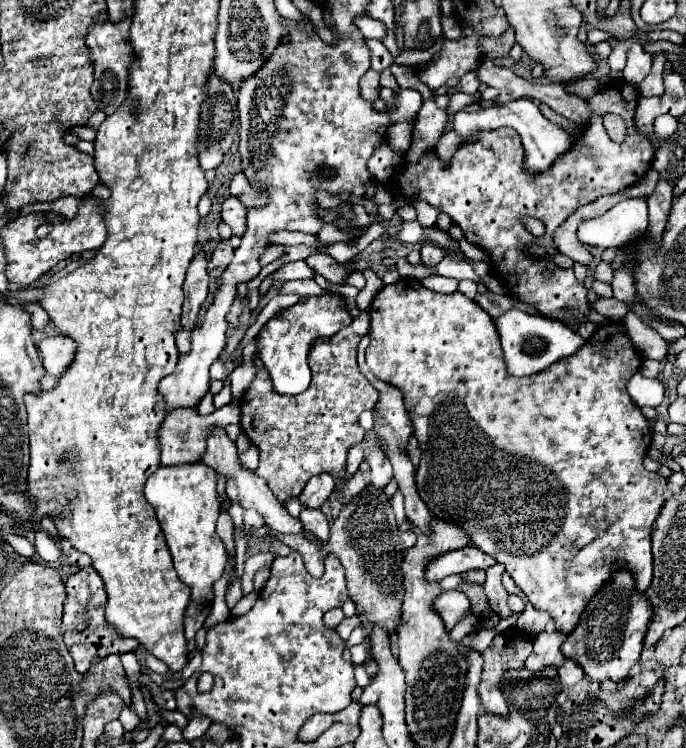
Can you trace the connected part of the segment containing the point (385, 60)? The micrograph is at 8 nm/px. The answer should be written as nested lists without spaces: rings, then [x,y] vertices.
[[[365,40],[365,44],[367,44],[369,52],[371,52],[371,68],[373,68],[375,72],[383,72],[385,68],[391,66],[393,58],[391,58],[391,54],[387,52],[387,48],[383,46],[381,40]]]

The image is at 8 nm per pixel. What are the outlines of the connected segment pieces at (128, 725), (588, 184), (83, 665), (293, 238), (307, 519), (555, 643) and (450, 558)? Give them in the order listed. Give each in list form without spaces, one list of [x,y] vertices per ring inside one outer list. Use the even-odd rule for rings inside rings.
[[[130,705],[125,706],[121,716],[119,716],[119,720],[121,720],[121,724],[123,724],[127,732],[133,732],[141,722],[137,714],[131,710]]]
[[[613,80],[609,82],[601,92],[597,92],[593,98],[589,98],[589,106],[593,110],[593,116],[589,120],[589,124],[583,128],[583,132],[577,136],[577,144],[559,160],[551,166],[551,170],[539,174],[539,176],[529,176],[523,170],[523,146],[521,140],[517,136],[517,132],[513,132],[513,128],[499,128],[493,132],[481,132],[481,140],[473,140],[473,144],[461,144],[457,148],[457,152],[453,154],[453,158],[443,164],[435,150],[431,148],[429,152],[425,152],[425,156],[421,156],[421,160],[417,164],[407,164],[405,160],[393,170],[393,176],[387,182],[387,188],[391,190],[391,194],[397,196],[409,196],[411,198],[421,198],[427,204],[431,204],[433,208],[437,208],[439,212],[445,212],[453,224],[457,224],[465,238],[475,244],[485,248],[485,252],[491,256],[491,264],[493,268],[499,272],[495,274],[511,292],[517,300],[535,306],[543,316],[547,318],[563,318],[569,326],[579,326],[579,322],[575,318],[571,318],[569,310],[581,310],[581,312],[589,312],[589,300],[587,300],[587,288],[575,278],[573,270],[561,270],[557,268],[551,258],[535,258],[529,256],[525,252],[525,246],[529,244],[539,244],[543,248],[547,248],[547,254],[553,256],[557,254],[557,250],[553,248],[553,230],[557,226],[561,226],[579,206],[585,206],[601,196],[607,194],[615,194],[625,190],[627,186],[633,186],[635,182],[639,182],[645,172],[651,168],[651,160],[653,160],[653,146],[647,138],[643,138],[637,128],[635,128],[635,106],[639,100],[639,92],[637,88],[633,88],[633,84],[625,82],[625,80]],[[605,114],[617,114],[623,118],[625,126],[627,126],[627,136],[621,144],[613,142],[603,126],[603,116]],[[521,216],[533,216],[545,222],[545,234],[541,238],[533,238],[533,234],[529,234],[525,230],[525,226],[521,224]],[[545,272],[551,272],[551,276],[547,276]]]
[[[87,566],[77,570],[67,580],[67,600],[65,600],[65,614],[63,614],[63,640],[67,644],[67,650],[74,661],[75,670],[79,674],[87,672],[93,664],[101,662],[109,654],[125,654],[137,650],[139,642],[133,638],[125,638],[119,632],[113,632],[113,628],[107,628],[105,620],[105,604],[107,604],[107,592],[103,586],[101,576],[95,572],[95,568]]]
[[[277,232],[277,236],[273,236],[273,240],[269,240],[269,246],[277,244],[277,246],[295,246],[295,244],[317,244],[319,240],[311,234],[301,234],[301,232]]]
[[[303,506],[301,524],[305,524],[305,532],[309,532],[311,536],[317,536],[317,540],[321,540],[321,544],[325,544],[329,540],[329,522],[321,510]]]
[[[539,632],[535,638],[533,638],[533,654],[527,658],[525,666],[527,670],[531,672],[539,672],[547,666],[555,666],[559,668],[563,662],[565,662],[565,656],[561,652],[561,644],[565,642],[565,636],[563,632]]]
[[[467,546],[467,548],[451,550],[449,554],[441,554],[441,556],[433,558],[433,562],[429,562],[425,566],[425,580],[441,582],[443,578],[447,578],[451,574],[477,570],[477,568],[489,568],[493,564],[497,564],[497,562],[491,556],[481,552],[479,548]]]

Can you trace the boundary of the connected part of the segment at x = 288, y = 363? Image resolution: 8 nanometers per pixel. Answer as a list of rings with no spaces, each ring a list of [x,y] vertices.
[[[333,294],[309,296],[301,300],[299,304],[283,310],[281,316],[271,318],[269,324],[259,332],[255,342],[259,348],[259,356],[271,374],[275,390],[279,394],[301,394],[303,390],[307,390],[311,382],[307,356],[309,356],[309,348],[313,340],[319,336],[337,334],[341,328],[349,326],[351,320],[353,320],[351,314],[343,308],[343,300]]]

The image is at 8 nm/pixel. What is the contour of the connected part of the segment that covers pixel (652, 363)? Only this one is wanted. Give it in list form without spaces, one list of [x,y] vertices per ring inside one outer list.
[[[645,358],[640,371],[647,378],[657,378],[662,371],[662,364],[659,361]]]

